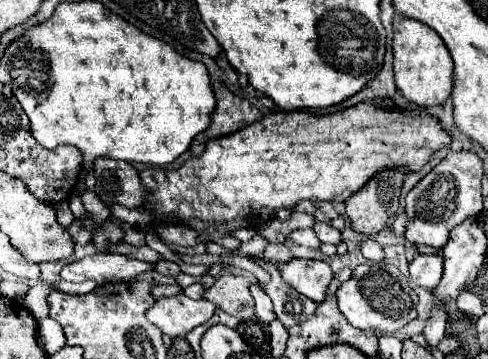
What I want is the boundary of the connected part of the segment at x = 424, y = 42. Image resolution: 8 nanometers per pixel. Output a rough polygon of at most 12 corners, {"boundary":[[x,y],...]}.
{"boundary":[[393,22],[395,86],[433,108],[451,94],[453,60],[423,22]]}

